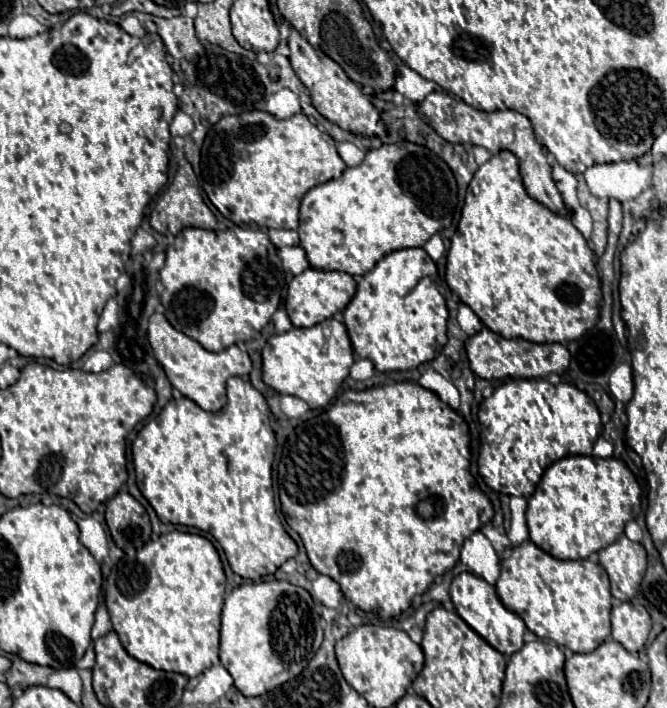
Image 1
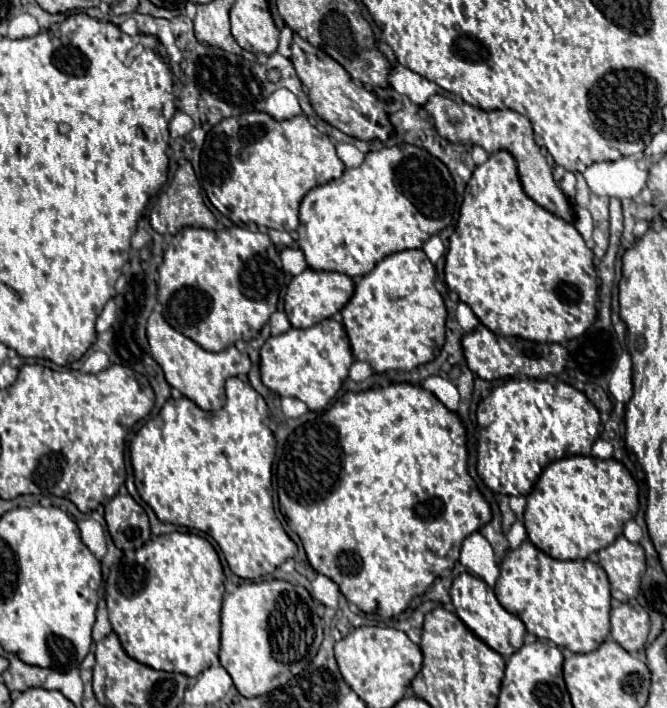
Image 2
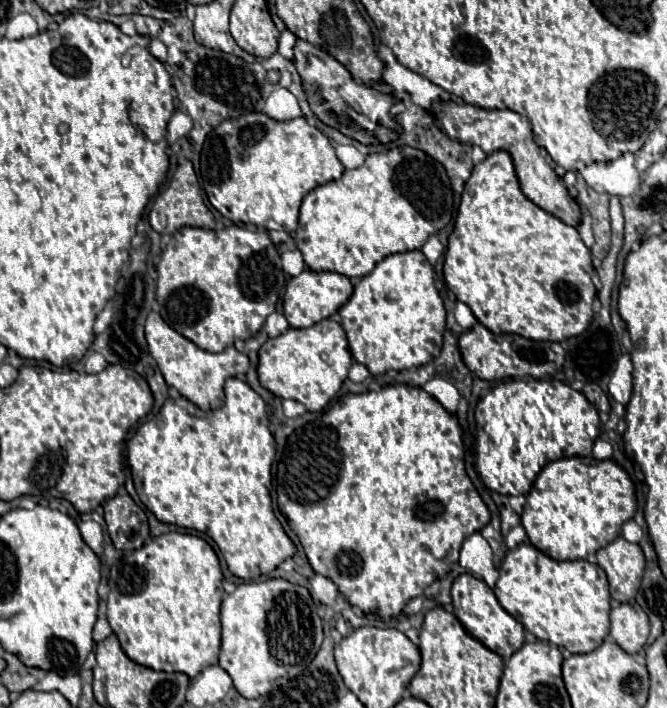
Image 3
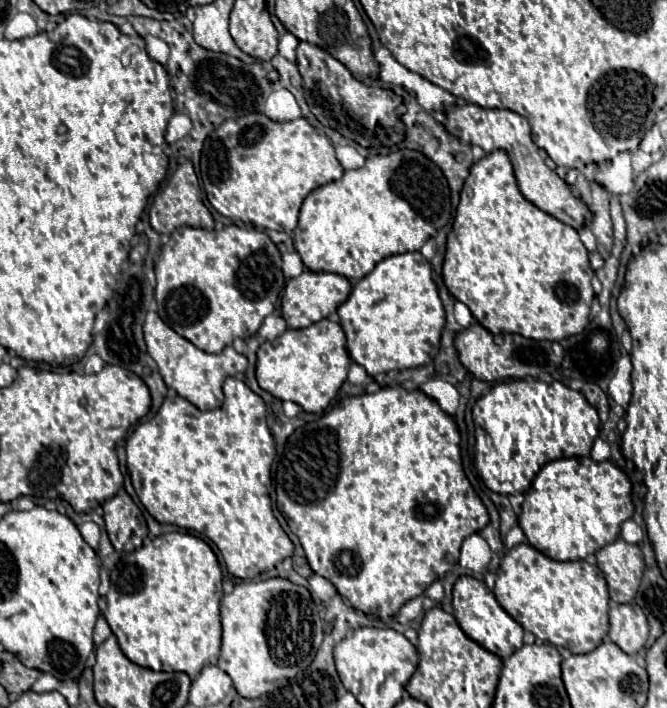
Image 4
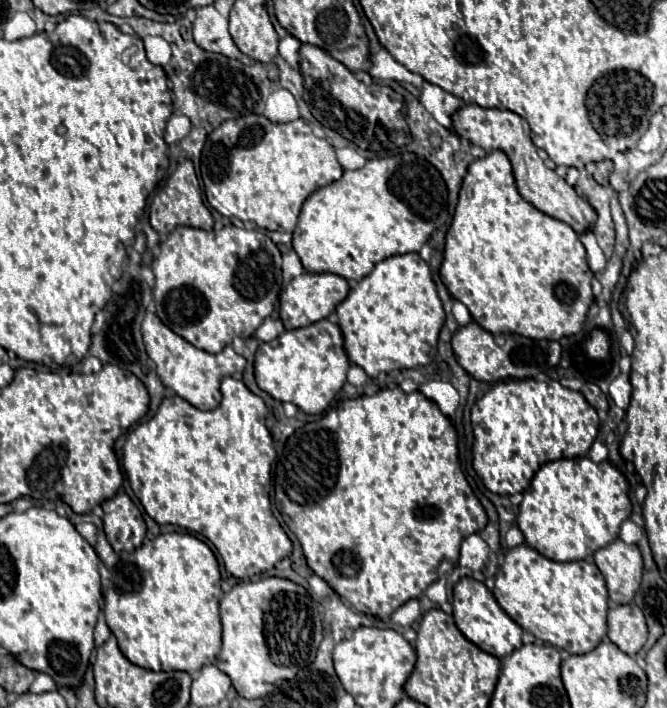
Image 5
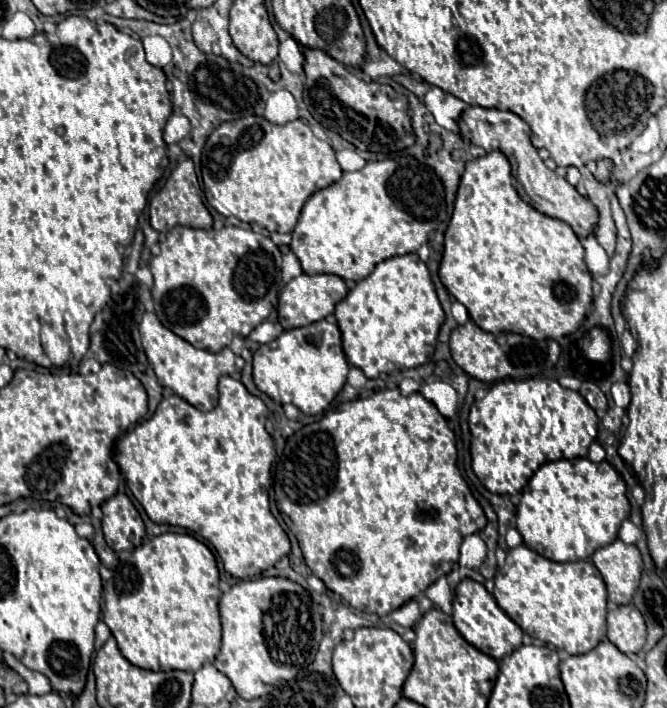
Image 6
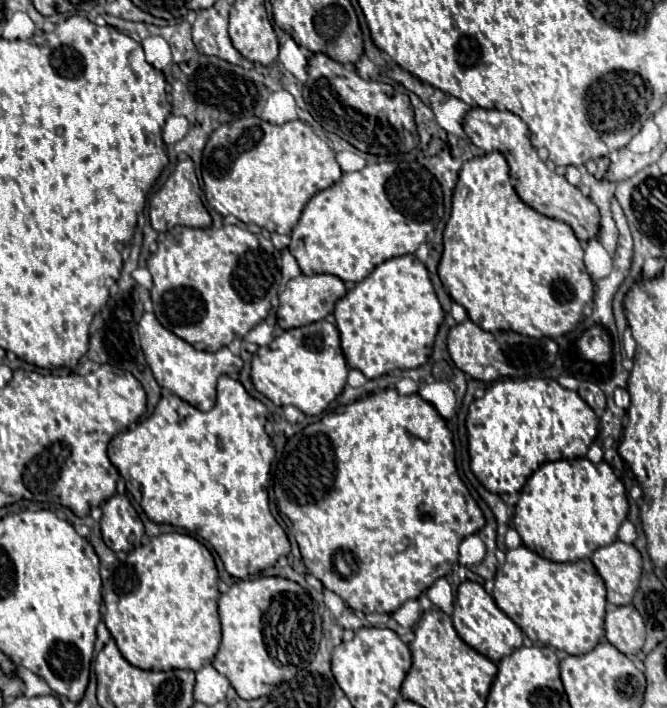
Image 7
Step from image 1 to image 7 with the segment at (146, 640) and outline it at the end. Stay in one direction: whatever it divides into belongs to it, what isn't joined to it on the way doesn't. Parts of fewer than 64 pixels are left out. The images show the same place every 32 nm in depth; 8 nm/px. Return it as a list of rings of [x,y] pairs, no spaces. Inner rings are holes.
[[[160,534],[114,568],[104,592],[104,624],[132,666],[198,672],[214,660],[220,646],[218,596],[218,570],[210,550],[188,534]]]

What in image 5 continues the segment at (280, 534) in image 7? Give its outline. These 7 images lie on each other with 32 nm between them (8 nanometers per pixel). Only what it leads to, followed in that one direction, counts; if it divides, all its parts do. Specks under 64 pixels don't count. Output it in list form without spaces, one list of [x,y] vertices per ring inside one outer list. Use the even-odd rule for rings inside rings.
[[[236,378],[222,380],[222,402],[212,412],[202,412],[180,396],[164,398],[154,418],[138,424],[124,442],[124,470],[150,518],[206,536],[218,548],[226,570],[242,580],[272,570],[276,562],[292,554],[292,542],[270,508],[268,484],[274,458],[274,440],[266,428],[266,404]]]

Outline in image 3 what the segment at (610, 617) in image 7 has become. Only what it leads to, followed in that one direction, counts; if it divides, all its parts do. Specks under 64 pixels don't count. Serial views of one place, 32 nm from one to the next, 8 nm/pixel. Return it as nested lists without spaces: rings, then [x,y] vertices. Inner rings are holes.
[[[636,602],[620,604],[610,610],[610,636],[628,654],[636,654],[646,644],[648,632],[648,616]]]

